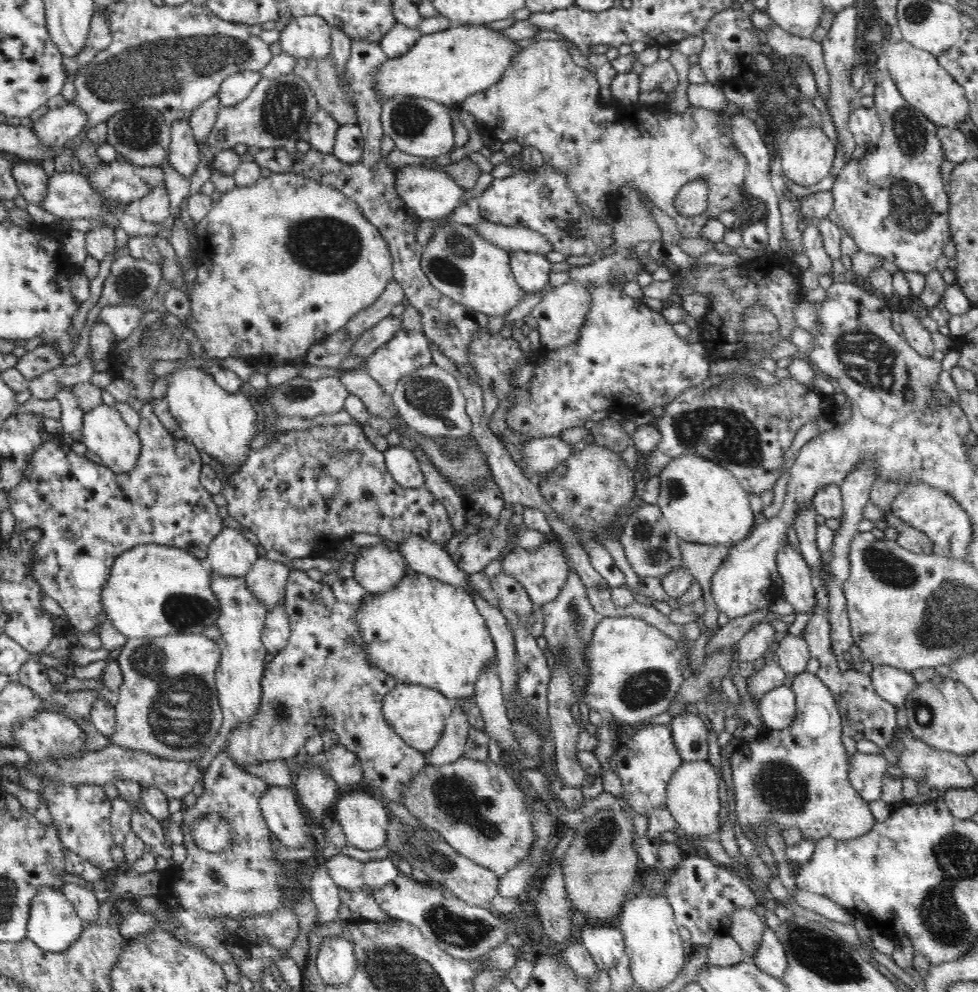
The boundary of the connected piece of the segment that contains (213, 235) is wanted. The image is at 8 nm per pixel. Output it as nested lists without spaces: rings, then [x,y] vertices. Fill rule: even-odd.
[[[272,173],[270,176],[266,176],[266,178],[261,177],[256,183],[252,183],[251,186],[244,187],[235,187],[232,190],[226,191],[223,193],[222,197],[218,202],[214,202],[211,206],[210,210],[206,212],[206,216],[204,218],[195,222],[196,225],[196,235],[197,236],[197,256],[194,259],[194,265],[196,266],[196,278],[192,283],[191,288],[188,290],[188,296],[190,300],[190,318],[186,318],[184,323],[180,321],[180,325],[183,328],[190,328],[192,332],[194,332],[195,336],[197,336],[201,346],[203,346],[203,352],[206,352],[206,356],[208,358],[216,358],[216,360],[220,360],[220,358],[242,358],[245,362],[248,362],[250,365],[257,366],[262,364],[264,366],[268,366],[268,368],[274,368],[276,366],[296,366],[302,358],[307,357],[307,352],[310,350],[310,347],[313,344],[318,344],[322,337],[328,336],[328,334],[334,334],[337,330],[340,330],[342,326],[344,326],[353,316],[356,316],[360,310],[364,310],[370,304],[374,304],[374,301],[382,294],[385,286],[395,280],[394,276],[394,259],[392,251],[390,251],[390,247],[388,247],[388,243],[386,243],[386,239],[382,237],[381,230],[378,230],[377,226],[374,226],[373,222],[370,222],[369,218],[366,218],[366,215],[362,212],[358,203],[352,199],[348,198],[343,192],[340,192],[337,188],[326,186],[322,183],[318,183],[316,180],[312,178],[307,178],[304,174],[295,174],[295,173]]]

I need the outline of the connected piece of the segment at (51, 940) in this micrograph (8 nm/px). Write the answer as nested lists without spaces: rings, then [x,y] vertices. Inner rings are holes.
[[[43,888],[31,904],[28,938],[44,950],[66,950],[81,934],[84,922],[62,892]]]

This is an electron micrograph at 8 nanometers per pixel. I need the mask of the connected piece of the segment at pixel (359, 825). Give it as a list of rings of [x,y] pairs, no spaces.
[[[345,792],[335,805],[335,817],[343,826],[347,844],[360,850],[376,850],[387,844],[389,812],[376,795]]]

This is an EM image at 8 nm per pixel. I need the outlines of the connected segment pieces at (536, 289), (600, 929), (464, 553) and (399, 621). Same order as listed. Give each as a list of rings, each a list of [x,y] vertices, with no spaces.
[[[518,252],[510,253],[511,269],[526,295],[544,294],[549,288],[552,262],[545,255]]]
[[[588,923],[582,928],[582,938],[591,952],[597,968],[608,970],[627,955],[623,932],[618,926],[605,924],[592,926]]]
[[[505,503],[500,511],[500,524],[497,529],[479,530],[465,536],[451,554],[457,566],[474,574],[483,571],[487,564],[498,557],[506,544],[506,529],[513,513],[513,504]]]
[[[416,573],[397,589],[384,596],[374,595],[371,602],[362,602],[361,626],[374,663],[393,674],[400,682],[417,682],[442,693],[454,706],[459,700],[474,697],[477,682],[484,672],[496,665],[497,653],[488,624],[475,601],[460,588]]]

